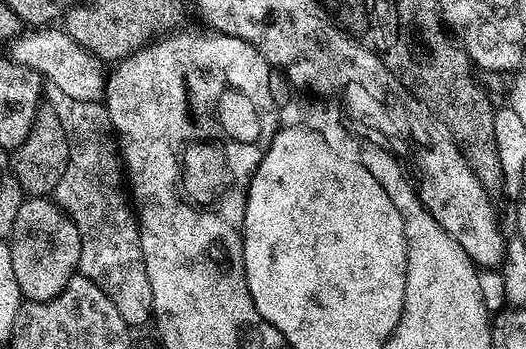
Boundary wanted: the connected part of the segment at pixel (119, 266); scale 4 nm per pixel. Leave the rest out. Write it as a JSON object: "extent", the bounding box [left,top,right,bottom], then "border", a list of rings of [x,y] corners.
{"extent":[53,129,149,327],"border":[[[114,129],[107,132],[107,141],[87,141],[99,157],[91,157],[91,161],[99,161],[99,165],[75,165],[75,141],[69,143],[69,159],[67,169],[57,183],[53,200],[64,213],[70,217],[77,227],[77,235],[81,237],[81,259],[78,272],[91,273],[89,280],[95,273],[103,273],[103,277],[95,277],[93,284],[99,281],[97,287],[101,291],[107,290],[107,285],[115,285],[115,293],[109,294],[113,307],[119,305],[117,311],[123,309],[121,319],[131,327],[131,317],[135,313],[143,313],[143,281],[149,281],[145,271],[145,259],[141,255],[139,242],[139,222],[136,210],[129,200],[128,190],[125,188],[125,166],[120,157],[119,142]]]}

